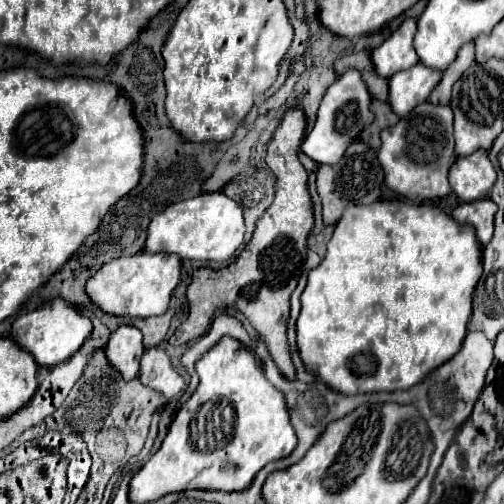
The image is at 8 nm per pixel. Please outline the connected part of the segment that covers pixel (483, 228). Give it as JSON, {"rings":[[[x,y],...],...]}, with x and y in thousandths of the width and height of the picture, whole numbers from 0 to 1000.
{"rings":[[[948,395],[948,399],[909,407],[897,419],[897,427],[901,427],[901,435],[909,435],[909,442],[940,446],[952,486],[964,486],[976,474],[976,462],[980,462],[980,427],[984,427],[984,419],[988,419],[988,411],[984,411],[980,399]]]}

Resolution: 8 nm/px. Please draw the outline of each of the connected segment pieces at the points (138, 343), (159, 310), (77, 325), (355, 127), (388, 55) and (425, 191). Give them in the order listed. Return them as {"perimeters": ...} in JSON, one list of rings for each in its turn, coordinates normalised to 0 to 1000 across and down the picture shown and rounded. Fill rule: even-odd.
{"perimeters":[[[[242,645],[230,661],[218,665],[210,685],[214,716],[242,740],[246,752],[270,752],[278,740],[278,708],[282,708],[282,661],[274,649]]],[[[278,498],[270,506],[250,506],[206,522],[190,546],[183,546],[171,562],[175,589],[202,609],[202,617],[218,617],[222,625],[254,625],[254,629],[306,629],[325,625],[333,617],[333,601],[345,569],[357,558],[357,510],[329,502],[290,502]]],[[[111,589],[99,601],[83,605],[79,613],[36,629],[24,645],[24,665],[20,669],[44,692],[60,696],[75,724],[103,728],[103,724],[135,716],[155,696],[155,688],[163,688],[163,681],[179,669],[179,661],[183,661],[179,633],[159,625],[147,605],[139,605],[127,593]]],[[[687,141],[683,149],[675,149],[647,181],[639,204],[635,204],[635,216],[631,216],[631,236],[627,236],[627,248],[619,256],[619,264],[603,276],[599,284],[599,300],[623,315],[631,327],[639,323],[651,323],[651,327],[663,327],[679,315],[687,292],[694,284],[702,284],[718,256],[730,252],[738,240],[742,240],[742,228],[734,220],[734,185],[726,181],[726,165],[718,157],[718,145],[714,141]]],[[[810,34],[798,50],[754,89],[738,101],[738,125],[750,149],[778,153],[786,141],[813,137],[829,125],[829,109],[821,101],[817,77],[829,54],[829,38]]],[[[833,204],[813,228],[798,232],[782,252],[758,260],[758,292],[750,319],[766,347],[766,367],[810,395],[873,395],[893,383],[889,339],[905,319],[897,268],[893,208]]]]}

